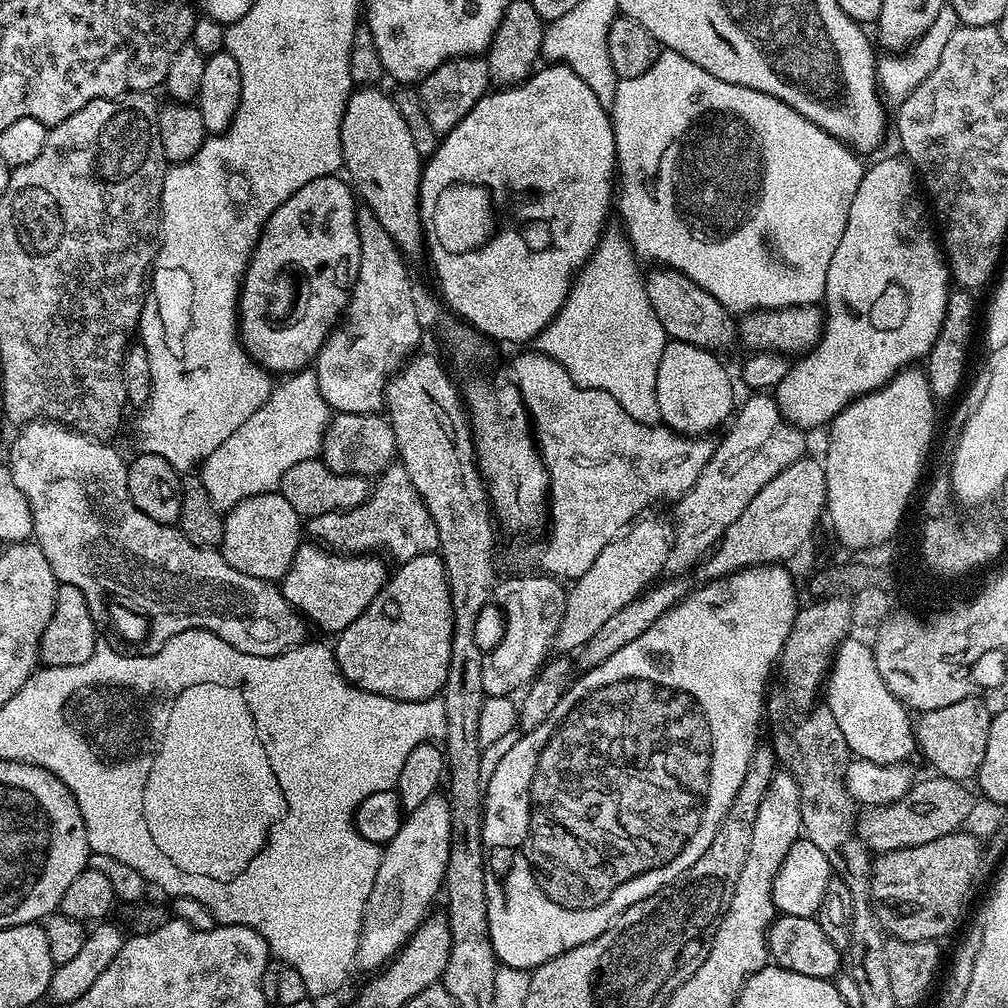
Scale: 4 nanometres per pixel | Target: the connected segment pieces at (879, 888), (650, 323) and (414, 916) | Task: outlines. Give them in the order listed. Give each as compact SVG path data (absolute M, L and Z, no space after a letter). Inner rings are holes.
M968 830L951 832L922 846L885 852L875 857L870 896L880 903L878 919L897 940L939 941L960 920L972 887L980 876L982 844ZM889 928L889 929L888 929Z
M605 231L600 243L588 257L588 263L575 273L563 306L540 331L534 344L541 356L548 356L564 367L578 386L602 390L610 394L614 402L618 402L622 410L630 414L630 418L643 424L655 424L660 420L656 393L658 362L662 362L662 350L670 338L662 330L658 314L654 314L650 306L646 280L642 272L640 276L638 258L627 239L617 232Z
M437 794L426 798L422 806L411 809L398 834L394 834L389 844L383 845L378 878L374 878L374 890L370 890L370 898L364 907L364 925L360 928L360 941L356 947L357 969L361 968L362 971L368 972L367 974L383 969L428 919L433 911L432 903L435 902L436 895L439 892L441 895L445 887L452 842L452 807L449 804L449 797Z

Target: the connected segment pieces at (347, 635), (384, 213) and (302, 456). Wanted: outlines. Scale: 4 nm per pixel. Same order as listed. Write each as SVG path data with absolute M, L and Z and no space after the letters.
M427 552L418 558L410 558L399 565L397 572L393 571L389 575L383 590L366 606L366 610L350 626L346 626L335 637L334 651L336 661L340 667L340 673L346 679L352 681L357 688L363 692L373 692L379 696L389 696L395 700L431 700L443 689L444 683L448 680L448 671L450 670L450 650L452 649L452 603L450 602L450 590L448 589L448 575L444 569L444 561L439 555Z
M376 86L357 87L344 107L340 141L344 151L343 167L346 172L348 168L347 175L363 207L369 208L374 218L382 222L386 234L394 238L401 253L411 258L426 242L420 222L422 157L414 150L414 138L410 138L410 130L402 114L398 114L391 95Z
M301 370L291 373L275 385L266 402L214 454L205 458L198 475L206 486L206 494L221 510L229 510L256 495L275 493L282 474L298 462L317 459L324 447L324 433L330 423L330 409L318 390L315 371Z

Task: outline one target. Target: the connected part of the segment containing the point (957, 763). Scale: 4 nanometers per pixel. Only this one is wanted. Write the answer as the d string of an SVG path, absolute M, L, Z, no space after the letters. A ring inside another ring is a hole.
M968 697L962 702L939 707L923 713L917 721L917 747L924 752L927 760L939 775L951 780L966 782L975 777L986 754L986 741L989 737L991 716L981 697Z

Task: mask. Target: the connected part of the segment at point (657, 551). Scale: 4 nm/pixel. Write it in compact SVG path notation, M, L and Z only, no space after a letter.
M653 514L639 517L625 532L607 544L594 566L586 574L573 581L565 595L562 622L556 631L553 647L564 654L577 651L606 624L611 616L635 600L654 580L660 570L665 569L671 552L673 525Z

